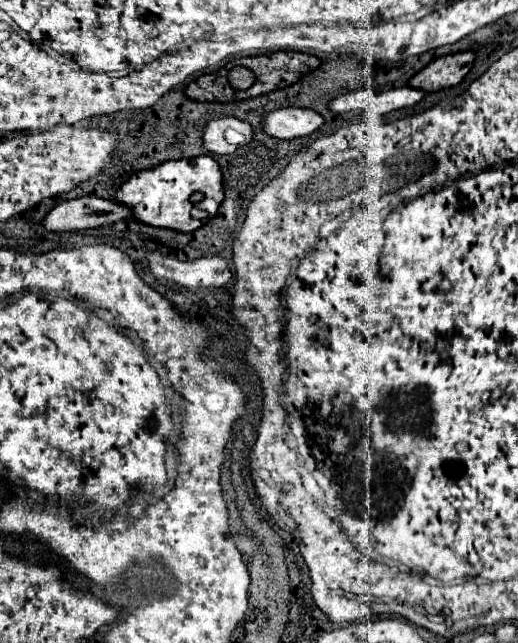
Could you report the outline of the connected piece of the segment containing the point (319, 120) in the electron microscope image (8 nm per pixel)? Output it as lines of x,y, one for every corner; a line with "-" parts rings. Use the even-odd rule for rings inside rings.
286,107
268,113
264,119
264,131
278,139
294,139
314,133
324,125
324,117
314,109

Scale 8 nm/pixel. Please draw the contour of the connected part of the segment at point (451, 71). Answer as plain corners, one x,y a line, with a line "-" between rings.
460,51
434,59
432,63
428,63
428,67
424,67
410,79
410,85
428,93
458,85
470,71
474,57
474,51

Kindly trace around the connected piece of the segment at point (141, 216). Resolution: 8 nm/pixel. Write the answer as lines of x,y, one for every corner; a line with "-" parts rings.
200,155
194,159
166,161
154,169
134,173
116,193
116,201
134,209
134,217
142,223
154,227
166,227
182,233
196,231
206,219
194,219
192,211
206,211
208,219
216,215
224,199
224,179
220,165
210,155

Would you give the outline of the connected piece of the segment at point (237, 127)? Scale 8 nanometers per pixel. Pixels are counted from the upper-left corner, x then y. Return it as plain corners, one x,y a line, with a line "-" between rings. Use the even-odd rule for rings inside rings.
220,117
208,123
208,127
204,129
204,147
214,153
214,155
228,155
234,153
238,145
230,143
226,139
226,131
238,131
246,137
246,141
252,141
254,137
254,127
248,121
242,121
238,117

